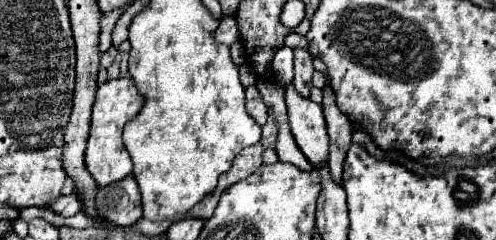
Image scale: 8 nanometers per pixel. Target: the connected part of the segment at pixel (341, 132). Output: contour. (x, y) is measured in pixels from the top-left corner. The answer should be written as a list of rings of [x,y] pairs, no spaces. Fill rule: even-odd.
[[[330,87],[322,89],[324,101],[322,101],[322,111],[326,117],[326,127],[328,127],[328,137],[330,137],[330,157],[328,165],[334,171],[334,181],[342,181],[342,161],[346,157],[346,149],[352,143],[352,125],[350,119],[338,109],[336,105],[336,95]]]

